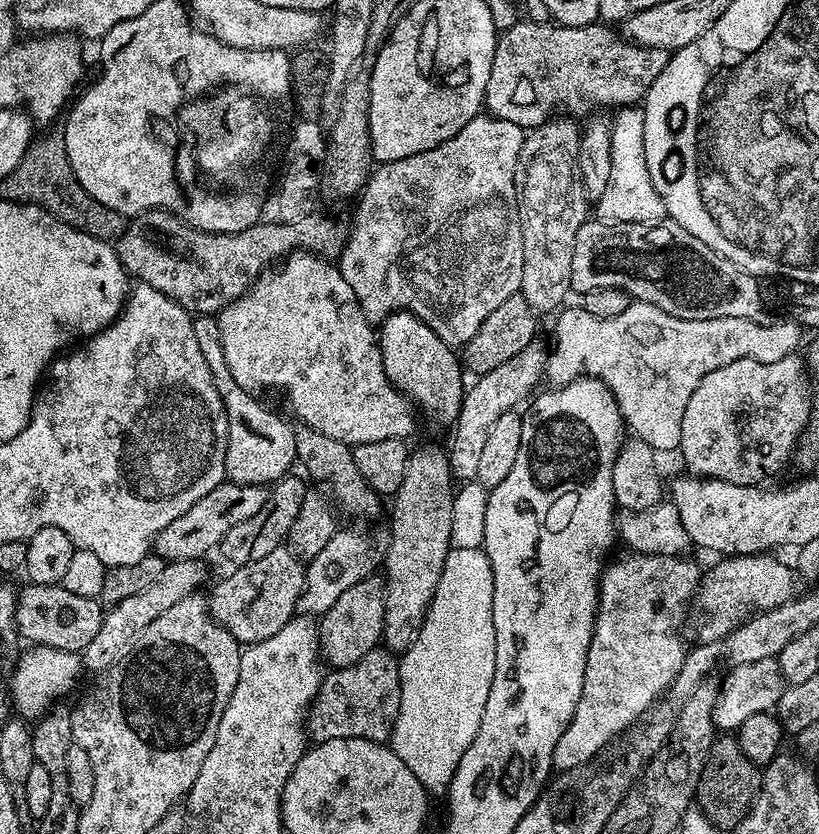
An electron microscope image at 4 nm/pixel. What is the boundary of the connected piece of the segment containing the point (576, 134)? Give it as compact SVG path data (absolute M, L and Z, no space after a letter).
M558 116L548 120L525 135L522 150L519 151L518 164L515 167L515 196L522 230L520 295L526 298L532 311L540 316L552 311L555 313L565 303L563 300L571 291L574 239L590 216L588 212L590 201L585 194L578 165L580 134L579 125L569 117Z

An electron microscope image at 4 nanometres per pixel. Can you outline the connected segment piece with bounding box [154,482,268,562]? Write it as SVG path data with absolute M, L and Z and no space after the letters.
M225 482L218 485L204 498L198 498L186 514L174 518L157 534L154 541L155 555L161 556L165 562L174 560L198 560L207 557L207 552L219 549L222 538L226 538L227 532L238 522L246 522L246 518L256 514L262 508L262 502L266 502L268 488L262 484L234 484Z

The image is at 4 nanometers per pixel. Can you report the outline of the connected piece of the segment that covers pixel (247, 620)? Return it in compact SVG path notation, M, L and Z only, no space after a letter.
M281 546L270 550L266 558L258 558L258 562L242 564L231 569L229 576L224 576L212 588L212 593L207 593L208 612L222 627L227 628L241 645L257 644L266 638L274 638L286 622L293 619L296 612L296 603L304 590L305 561L292 551L291 547Z

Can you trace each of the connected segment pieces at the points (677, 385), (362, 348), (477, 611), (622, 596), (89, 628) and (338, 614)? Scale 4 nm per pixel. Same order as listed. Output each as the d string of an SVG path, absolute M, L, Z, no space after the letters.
M641 300L614 318L601 320L579 306L567 308L555 317L556 329L547 353L547 383L559 386L582 376L601 380L616 399L627 431L660 454L679 449L682 414L686 414L690 394L710 370L742 358L778 362L778 358L791 356L799 349L796 347L802 333L801 325L791 318L777 324L746 318L687 320L674 318L674 314L666 314L666 310Z
M303 250L291 253L280 266L281 268L277 272L266 270L262 273L248 287L247 292L243 292L234 303L226 305L216 316L218 334L222 342L222 354L226 354L226 366L230 366L230 374L234 374L234 382L238 382L238 386L242 386L250 393L255 393L256 388L273 388L276 392L284 392L289 406L292 407L293 414L301 420L299 423L303 427L313 428L315 432L326 434L326 438L334 438L338 442L349 446L365 444L366 442L384 442L397 438L408 438L408 435L416 428L417 413L414 411L408 397L403 396L394 387L390 382L390 378L386 378L377 333L374 331L373 325L366 319L364 313L361 312L360 300L354 294L350 282L346 282L346 278L342 278L339 267L323 257L313 256L312 253Z
M449 547L446 566L442 566L442 578L438 578L424 625L416 639L403 649L398 660L400 705L390 737L394 754L410 766L414 776L430 794L447 793L454 770L462 754L466 754L466 746L470 746L478 734L478 722L482 722L482 710L486 710L486 698L490 698L490 682L494 682L495 649L494 570L490 566L490 558L483 547L470 550Z
M651 552L623 553L612 565L603 569L600 577L600 602L596 606L596 621L586 654L586 674L582 678L582 698L574 706L574 718L570 726L562 730L562 738L554 746L552 766L557 773L572 772L588 764L600 750L639 712L647 710L660 691L667 689L682 670L686 644L680 641L676 631L682 628L686 609L692 603L702 579L702 568L687 555L653 556Z
M25 583L25 588L19 589L16 598L16 630L21 637L24 636L32 646L42 648L57 648L67 652L83 653L86 646L90 646L90 641L94 639L94 634L98 634L98 626L104 621L104 612L99 599L81 598L79 594L70 594L60 584L33 584Z
M373 574L339 595L334 606L318 620L320 655L329 669L345 668L370 654L384 634L384 580Z

